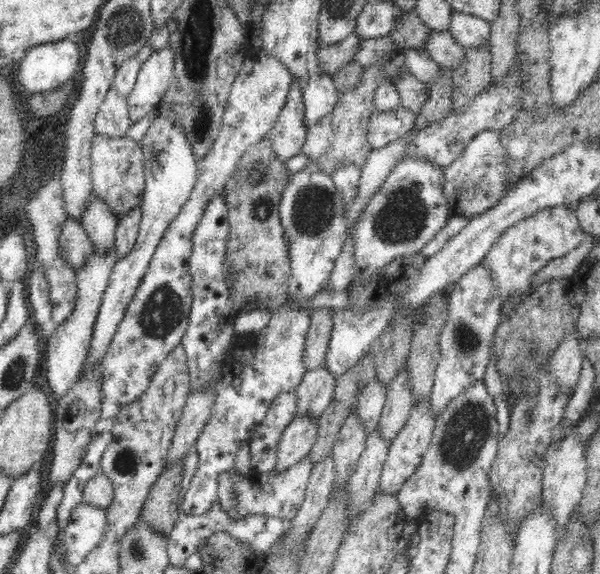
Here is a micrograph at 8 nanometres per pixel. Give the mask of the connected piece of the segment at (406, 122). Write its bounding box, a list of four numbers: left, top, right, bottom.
[367,105,416,148]

